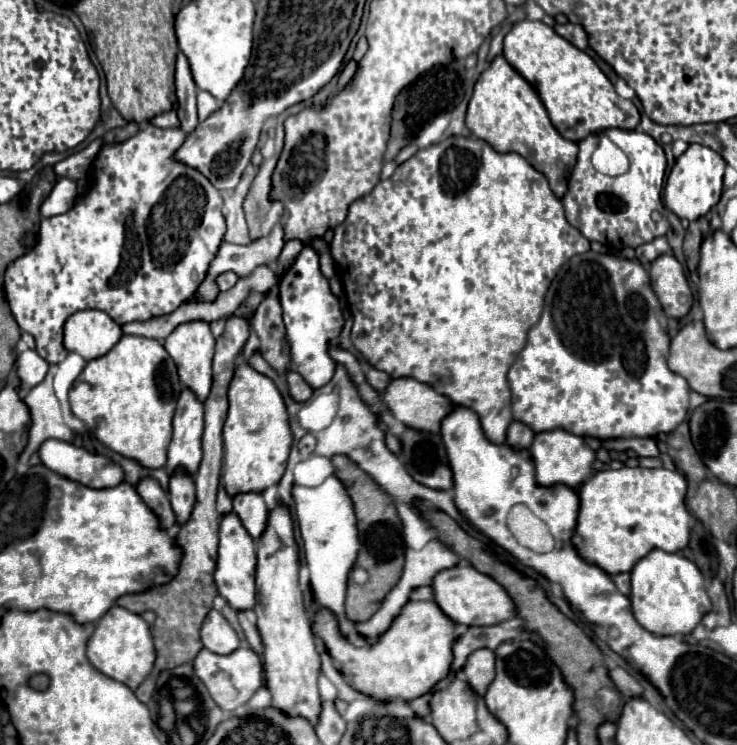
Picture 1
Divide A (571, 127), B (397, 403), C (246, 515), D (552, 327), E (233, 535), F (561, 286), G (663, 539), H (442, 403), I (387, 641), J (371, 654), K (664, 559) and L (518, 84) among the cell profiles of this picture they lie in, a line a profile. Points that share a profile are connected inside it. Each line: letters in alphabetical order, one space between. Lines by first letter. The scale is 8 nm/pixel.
A
B H
C
D F
E
G
I J
K
L

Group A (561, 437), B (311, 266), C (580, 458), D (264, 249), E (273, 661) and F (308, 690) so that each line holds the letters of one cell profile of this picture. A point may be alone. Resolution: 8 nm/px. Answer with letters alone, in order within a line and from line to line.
A C
B
D
E F

